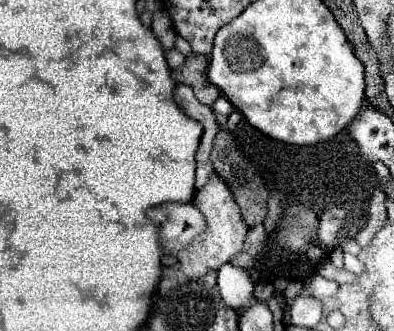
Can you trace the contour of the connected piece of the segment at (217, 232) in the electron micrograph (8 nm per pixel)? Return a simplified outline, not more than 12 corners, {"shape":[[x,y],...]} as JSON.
{"shape":[[216,173],[192,205],[206,229],[172,275],[200,279],[242,251],[248,227]]}

